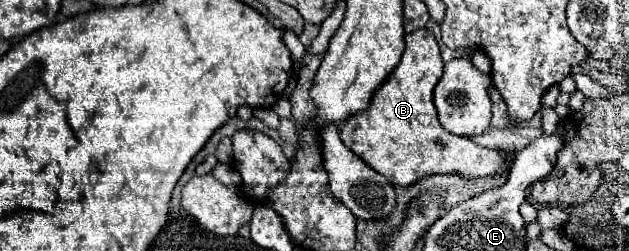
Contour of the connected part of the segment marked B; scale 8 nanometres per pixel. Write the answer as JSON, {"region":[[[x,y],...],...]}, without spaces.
{"region":[[[418,29],[406,35],[406,51],[398,69],[374,93],[368,111],[346,119],[340,125],[340,139],[364,163],[384,175],[392,185],[408,187],[428,175],[458,173],[464,179],[478,179],[492,175],[510,161],[502,153],[476,145],[472,139],[448,133],[436,115],[432,91],[442,77],[442,57],[434,35]]]}

